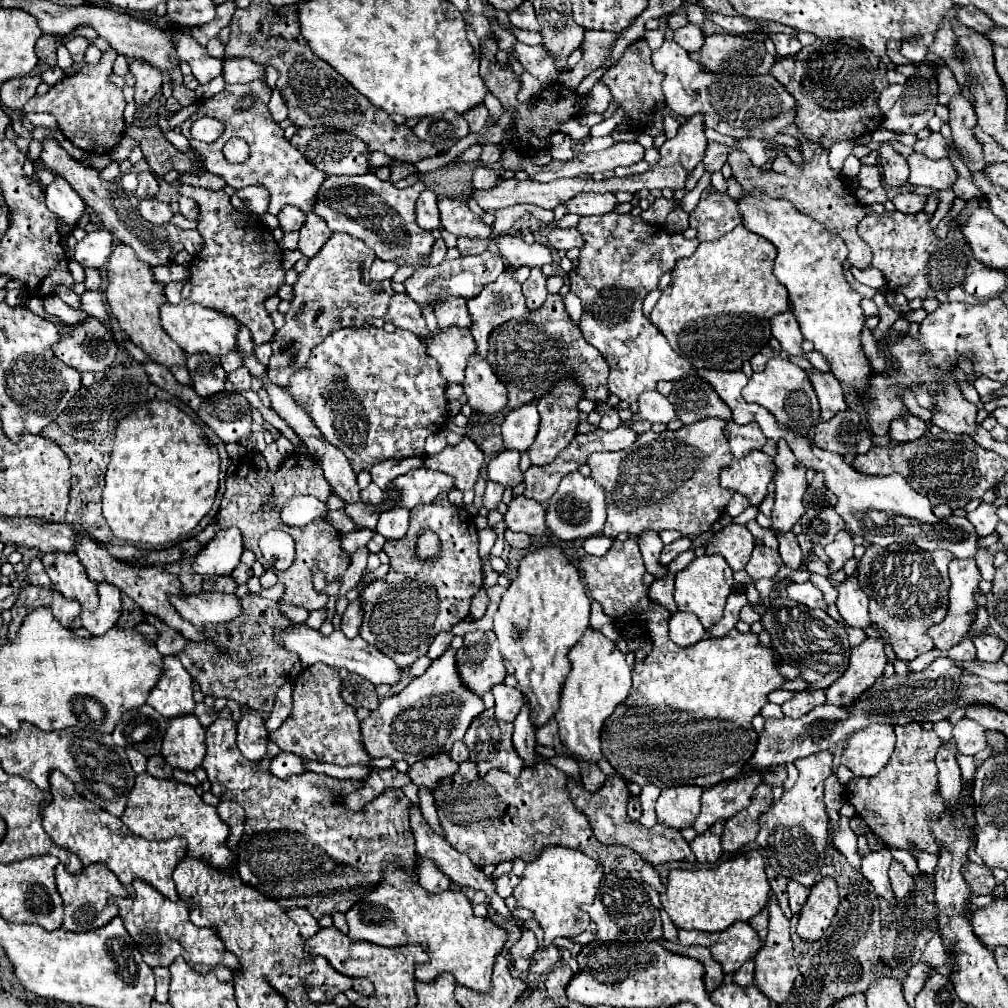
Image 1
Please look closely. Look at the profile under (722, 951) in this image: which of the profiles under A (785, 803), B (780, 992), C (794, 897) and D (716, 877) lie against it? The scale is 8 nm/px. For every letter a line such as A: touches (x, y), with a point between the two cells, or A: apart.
A: apart
B: touches (757, 950)
C: apart
D: touches (712, 931)

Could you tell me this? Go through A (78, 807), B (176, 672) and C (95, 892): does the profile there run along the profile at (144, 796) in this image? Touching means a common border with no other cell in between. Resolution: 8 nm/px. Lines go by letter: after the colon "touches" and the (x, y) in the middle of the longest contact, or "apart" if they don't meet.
A: touches (153, 839)
B: apart
C: apart

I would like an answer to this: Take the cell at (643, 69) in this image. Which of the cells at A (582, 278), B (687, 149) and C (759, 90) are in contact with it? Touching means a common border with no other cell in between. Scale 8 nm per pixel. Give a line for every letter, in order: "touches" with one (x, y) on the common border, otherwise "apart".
A: apart
B: apart
C: touches (661, 73)

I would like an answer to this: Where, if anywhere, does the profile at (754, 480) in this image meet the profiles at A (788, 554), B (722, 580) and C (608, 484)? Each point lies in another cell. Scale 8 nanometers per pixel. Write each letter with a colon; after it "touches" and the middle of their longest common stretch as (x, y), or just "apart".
A: apart
B: apart
C: touches (719, 480)

